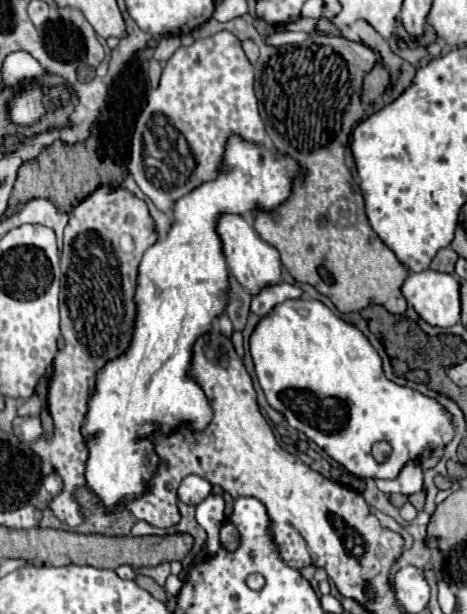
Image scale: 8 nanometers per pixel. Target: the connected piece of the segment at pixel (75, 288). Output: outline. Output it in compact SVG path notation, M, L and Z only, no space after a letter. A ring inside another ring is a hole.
M101 184L85 200L81 200L69 214L63 236L61 268L63 292L61 306L61 334L65 346L53 360L53 376L49 384L49 412L55 422L51 440L39 438L29 448L43 460L43 474L51 468L61 476L63 490L47 508L71 528L79 526L85 516L79 502L73 498L77 486L85 486L85 462L89 458L87 442L81 428L85 424L87 402L95 394L95 374L111 360L123 356L131 346L137 320L135 288L137 268L147 248L157 242L155 222L147 204L123 186Z

